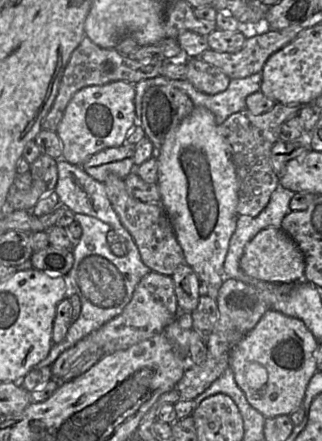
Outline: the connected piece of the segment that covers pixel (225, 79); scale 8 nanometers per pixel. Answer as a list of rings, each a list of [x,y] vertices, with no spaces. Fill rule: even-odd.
[[[190,58],[187,62],[186,80],[193,87],[205,94],[214,95],[227,89],[230,78],[219,68],[198,58]]]

